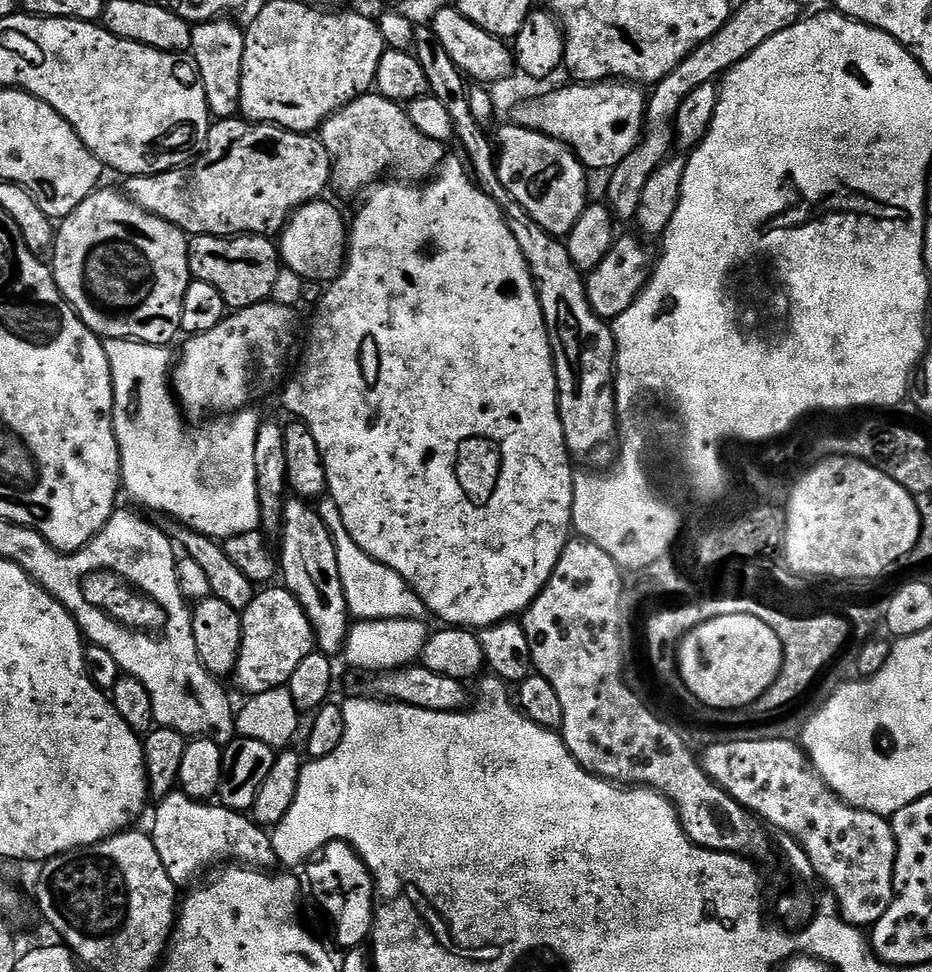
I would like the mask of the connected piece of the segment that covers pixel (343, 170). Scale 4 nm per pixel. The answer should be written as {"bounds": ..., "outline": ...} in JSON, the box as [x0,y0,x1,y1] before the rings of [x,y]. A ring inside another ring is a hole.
{"bounds":[318,94,437,196],"outline":[[[379,94],[359,96],[345,108],[339,108],[318,130],[320,141],[332,159],[331,191],[340,196],[356,196],[372,187],[374,178],[389,177],[400,182],[424,182],[432,168],[432,152],[437,141],[426,138],[410,122],[403,104],[382,98]],[[376,176],[376,177],[372,177]]]}

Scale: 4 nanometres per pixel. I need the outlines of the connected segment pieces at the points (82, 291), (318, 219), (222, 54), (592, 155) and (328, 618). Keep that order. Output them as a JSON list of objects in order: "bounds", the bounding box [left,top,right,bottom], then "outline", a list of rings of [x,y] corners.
[{"bounds":[50,190,190,346],"outline":[[[97,190],[88,196],[71,214],[59,221],[58,231],[54,236],[54,247],[51,249],[50,267],[52,277],[56,279],[58,290],[62,293],[68,304],[78,314],[78,318],[95,336],[104,340],[137,340],[139,344],[159,344],[161,346],[171,345],[171,340],[176,335],[181,335],[182,329],[182,298],[186,298],[186,290],[190,283],[190,273],[188,270],[188,241],[189,237],[179,228],[146,210],[142,210],[133,200],[128,199],[123,191],[104,192]]]},{"bounds":[278,199,349,282],"outline":[[[327,199],[313,200],[312,203],[302,206],[291,216],[284,226],[283,232],[278,236],[278,247],[283,267],[298,274],[305,280],[317,280],[331,282],[344,271],[344,261],[348,251],[349,225],[346,223],[346,216],[339,212],[332,204],[327,204]]]},{"bounds":[190,18,244,119],"outline":[[[217,18],[207,20],[201,24],[192,25],[192,46],[190,55],[200,71],[203,90],[209,113],[215,119],[233,119],[240,109],[241,78],[242,78],[242,54],[244,53],[244,28],[236,25],[232,18]]]},{"bounds":[510,82,646,169],"outline":[[[631,82],[569,83],[569,88],[532,96],[510,116],[511,123],[562,142],[584,164],[585,169],[618,167],[642,139],[646,92]]]},{"bounds":[278,498,350,658],"outline":[[[288,498],[284,502],[284,513],[280,523],[278,568],[282,573],[283,587],[294,594],[296,601],[304,607],[308,621],[316,635],[316,648],[332,658],[343,653],[344,641],[348,638],[350,609],[344,592],[344,577],[338,566],[338,554],[334,550],[332,536],[319,511],[305,499]]]}]

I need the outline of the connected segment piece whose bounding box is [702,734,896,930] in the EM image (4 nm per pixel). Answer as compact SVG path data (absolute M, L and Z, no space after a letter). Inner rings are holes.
M783 735L762 741L732 741L720 738L702 752L706 774L718 787L726 789L749 812L765 825L773 824L780 832L803 848L808 855L808 867L832 891L839 916L858 929L871 929L886 914L892 901L892 883L896 865L896 835L885 817L852 808L830 791L826 782L816 773L816 767L795 739L785 740Z

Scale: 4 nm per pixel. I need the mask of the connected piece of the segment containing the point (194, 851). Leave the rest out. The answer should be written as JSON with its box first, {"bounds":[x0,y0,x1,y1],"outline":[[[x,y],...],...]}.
{"bounds":[150,790,277,886],"outline":[[[179,790],[162,798],[155,807],[156,813],[152,816],[150,827],[154,850],[158,850],[158,858],[162,858],[166,874],[170,874],[178,886],[191,885],[191,880],[199,872],[207,873],[215,860],[239,862],[260,870],[277,867],[276,851],[269,829],[256,823],[251,815],[235,812],[216,802],[195,800]]]}

